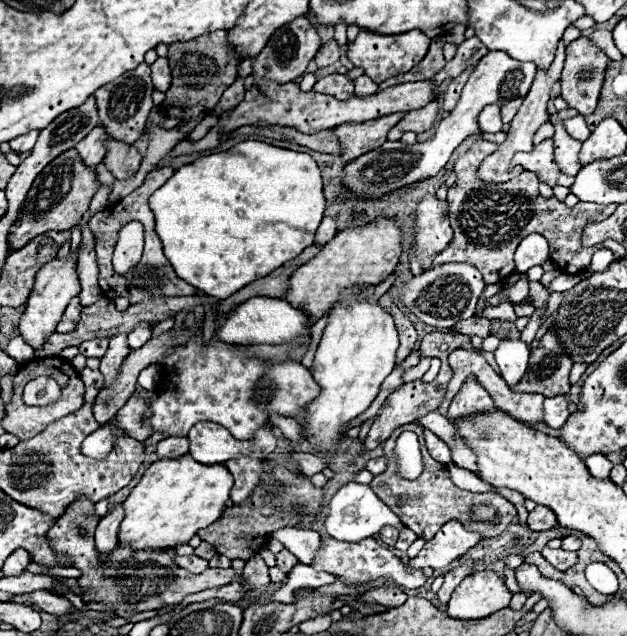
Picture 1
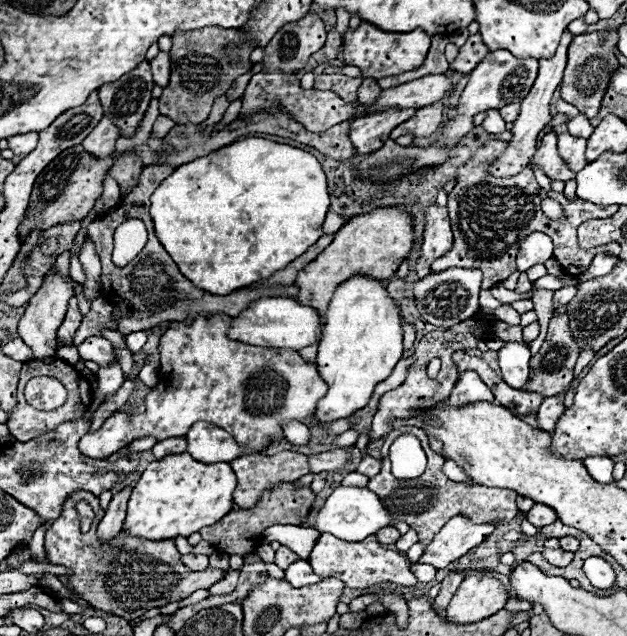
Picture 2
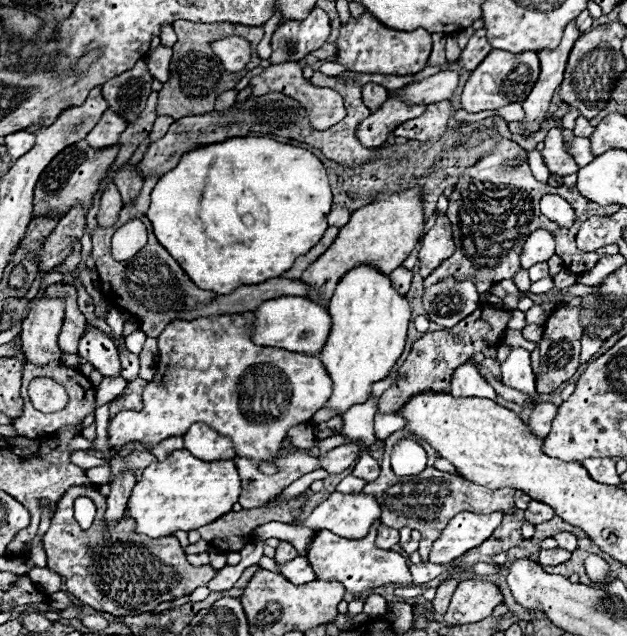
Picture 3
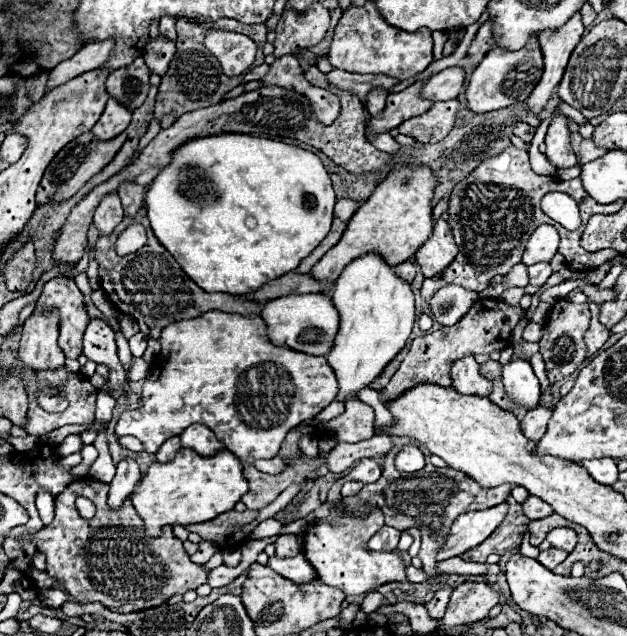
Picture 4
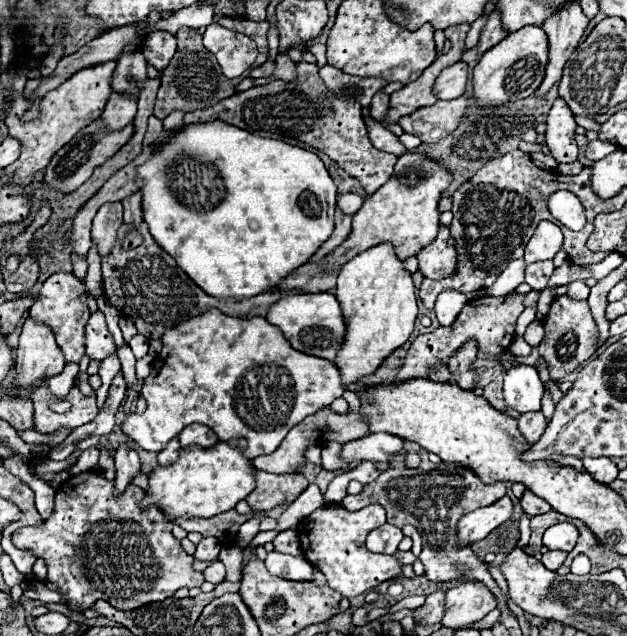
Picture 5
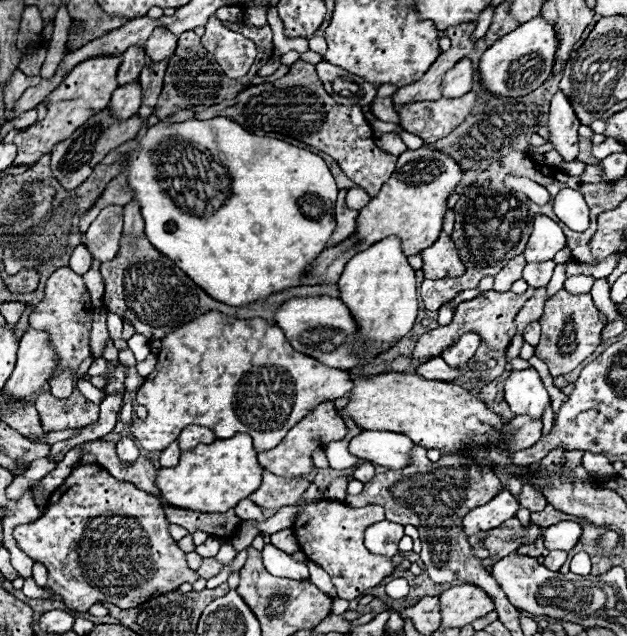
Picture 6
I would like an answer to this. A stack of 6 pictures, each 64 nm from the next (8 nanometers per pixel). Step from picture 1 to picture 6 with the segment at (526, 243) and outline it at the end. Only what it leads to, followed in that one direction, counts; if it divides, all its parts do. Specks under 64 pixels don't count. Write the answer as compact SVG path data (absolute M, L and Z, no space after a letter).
M538 214L534 218L534 226L532 226L532 234L530 240L526 244L524 256L526 262L546 262L552 260L554 254L558 250L562 250L566 246L566 236L562 232L562 228L550 220L544 214Z

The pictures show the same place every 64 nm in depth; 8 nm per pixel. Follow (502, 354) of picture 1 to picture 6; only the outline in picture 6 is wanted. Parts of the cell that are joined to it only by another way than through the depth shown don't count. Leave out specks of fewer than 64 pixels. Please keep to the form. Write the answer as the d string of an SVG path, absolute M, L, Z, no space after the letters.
M534 368L514 370L504 384L504 398L516 416L528 414L530 418L542 418L544 410L552 404Z

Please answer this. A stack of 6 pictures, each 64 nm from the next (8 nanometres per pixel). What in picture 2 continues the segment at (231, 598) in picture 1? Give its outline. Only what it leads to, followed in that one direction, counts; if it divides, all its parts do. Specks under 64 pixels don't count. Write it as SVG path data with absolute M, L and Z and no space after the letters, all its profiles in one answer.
M228 570L222 580L218 580L214 586L208 588L208 592L210 594L230 594L236 588L238 576L240 576L240 570Z

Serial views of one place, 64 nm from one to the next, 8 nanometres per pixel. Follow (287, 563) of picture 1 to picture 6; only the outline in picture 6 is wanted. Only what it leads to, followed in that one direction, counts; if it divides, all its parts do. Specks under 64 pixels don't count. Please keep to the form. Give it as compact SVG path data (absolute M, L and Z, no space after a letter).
M284 528L284 530L278 530L278 532L270 534L270 542L272 542L278 550L282 550L282 552L286 552L286 554L294 554L294 552L300 550L300 546L294 542L294 532L292 532L292 528Z

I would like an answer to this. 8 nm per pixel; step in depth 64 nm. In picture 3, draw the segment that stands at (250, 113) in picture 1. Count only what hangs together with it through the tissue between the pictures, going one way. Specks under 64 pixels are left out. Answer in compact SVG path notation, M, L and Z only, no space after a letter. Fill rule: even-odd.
M282 62L282 64L268 66L260 76L252 78L250 84L252 84L252 96L268 94L270 90L278 90L278 92L284 92L286 96L296 98L306 108L310 124L316 130L326 130L326 128L334 126L334 122L340 122L346 116L344 102L342 102L340 94L330 90L330 88L318 88L318 86L312 86L310 82L306 82L304 76L302 76L302 66L298 62ZM444 70L422 82L408 84L402 90L392 90L388 96L402 96L406 98L406 102L434 104L434 102L450 100L458 88L458 82L460 82L460 74L456 70Z

